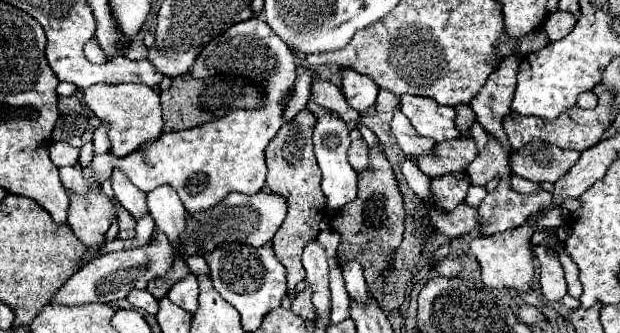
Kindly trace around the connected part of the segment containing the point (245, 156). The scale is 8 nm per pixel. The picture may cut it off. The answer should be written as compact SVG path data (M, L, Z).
M251 17L245 23L229 27L215 37L199 53L197 63L189 69L189 75L201 79L201 75L215 73L243 75L255 81L265 95L259 109L239 109L229 115L177 133L163 133L157 141L149 143L149 149L119 159L117 165L125 171L129 181L143 193L153 191L159 185L171 185L189 213L215 207L231 191L257 193L265 185L265 147L281 129L283 99L295 85L297 61L295 53L267 27L259 17Z

